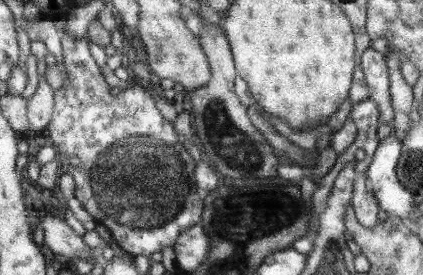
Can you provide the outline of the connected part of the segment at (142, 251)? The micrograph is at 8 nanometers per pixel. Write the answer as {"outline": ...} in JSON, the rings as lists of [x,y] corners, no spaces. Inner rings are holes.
{"outline":[[[72,35],[64,36],[64,51],[65,51],[65,62],[68,72],[70,72],[71,79],[66,81],[64,88],[57,91],[57,106],[56,114],[54,114],[54,120],[47,129],[47,136],[50,143],[57,147],[59,156],[63,159],[63,173],[73,175],[77,181],[77,199],[83,204],[90,215],[95,219],[98,225],[103,225],[108,228],[112,235],[113,245],[128,254],[145,255],[150,258],[152,253],[161,252],[164,247],[173,247],[174,243],[178,241],[179,237],[188,232],[191,228],[196,226],[196,223],[202,221],[202,211],[204,211],[204,201],[198,197],[196,193],[196,185],[192,179],[192,169],[196,167],[196,161],[188,155],[188,151],[184,149],[184,145],[176,139],[176,131],[172,127],[172,123],[168,123],[162,113],[156,109],[154,105],[154,99],[144,91],[142,86],[139,86],[134,80],[132,84],[123,91],[124,95],[110,95],[111,87],[108,87],[108,83],[104,81],[100,69],[96,60],[90,53],[90,36],[84,36],[84,38],[76,39]],[[72,157],[79,157],[81,162],[78,166],[72,166],[70,159]]]}

